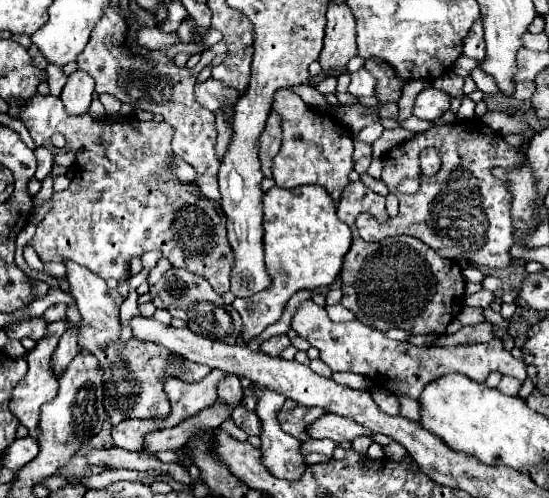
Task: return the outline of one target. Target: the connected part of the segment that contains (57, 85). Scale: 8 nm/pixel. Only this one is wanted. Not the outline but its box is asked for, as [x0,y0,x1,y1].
[46,66,66,96]

